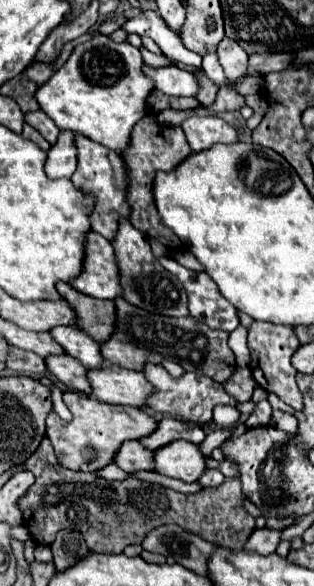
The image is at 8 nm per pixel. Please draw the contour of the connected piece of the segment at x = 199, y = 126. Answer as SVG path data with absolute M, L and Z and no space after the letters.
M191 116L181 124L187 142L193 152L209 150L213 144L235 144L239 142L237 130L217 116Z

